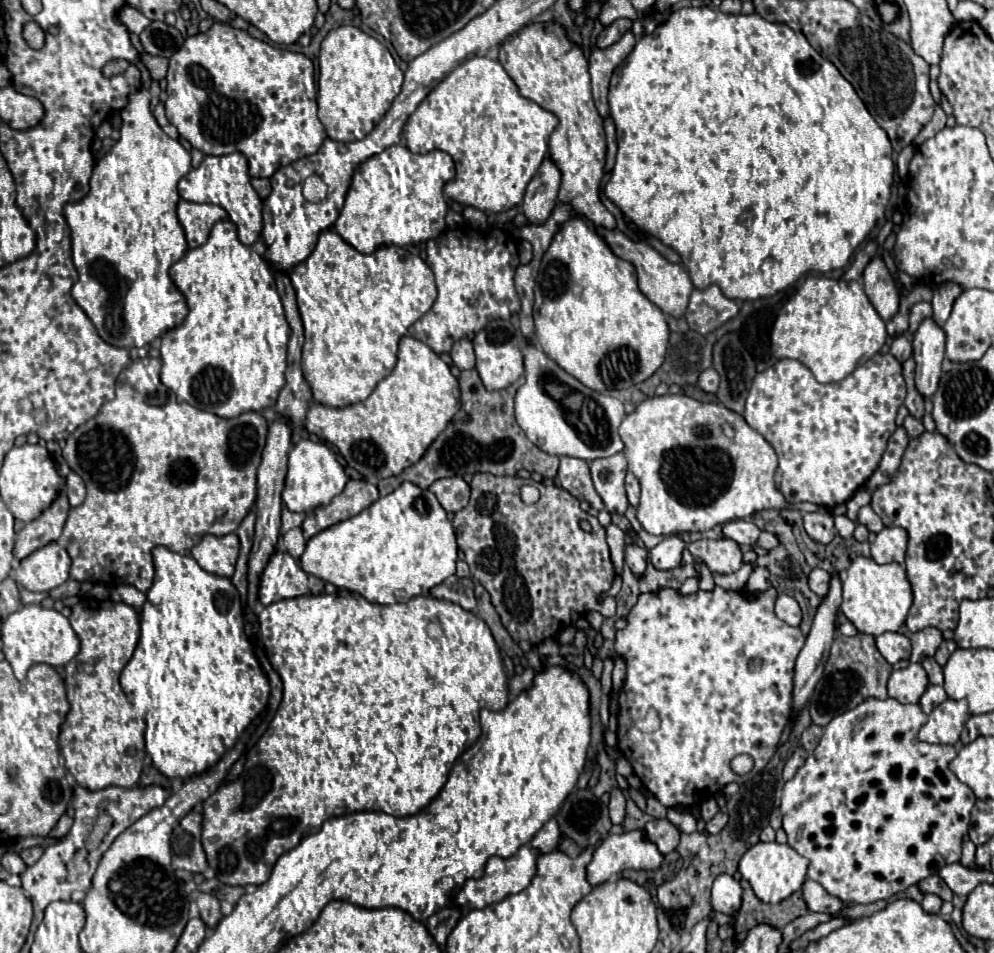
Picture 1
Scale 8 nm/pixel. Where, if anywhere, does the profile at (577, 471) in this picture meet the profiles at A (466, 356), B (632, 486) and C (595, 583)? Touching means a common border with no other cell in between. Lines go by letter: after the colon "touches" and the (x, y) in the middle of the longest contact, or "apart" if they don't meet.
A: apart
B: apart
C: touches (568, 491)

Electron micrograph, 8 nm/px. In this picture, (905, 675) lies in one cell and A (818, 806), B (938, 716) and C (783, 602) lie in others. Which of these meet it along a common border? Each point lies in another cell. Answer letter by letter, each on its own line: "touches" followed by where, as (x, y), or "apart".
A: touches (902, 701)
B: apart
C: apart

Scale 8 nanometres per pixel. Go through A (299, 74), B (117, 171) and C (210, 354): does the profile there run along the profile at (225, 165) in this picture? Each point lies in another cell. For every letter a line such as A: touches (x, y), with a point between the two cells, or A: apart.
A: touches (232, 153)
B: touches (180, 179)
C: touches (237, 234)

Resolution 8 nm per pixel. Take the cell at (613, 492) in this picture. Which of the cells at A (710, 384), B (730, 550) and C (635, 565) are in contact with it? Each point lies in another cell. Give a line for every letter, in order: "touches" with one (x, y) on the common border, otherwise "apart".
A: apart
B: apart
C: apart

